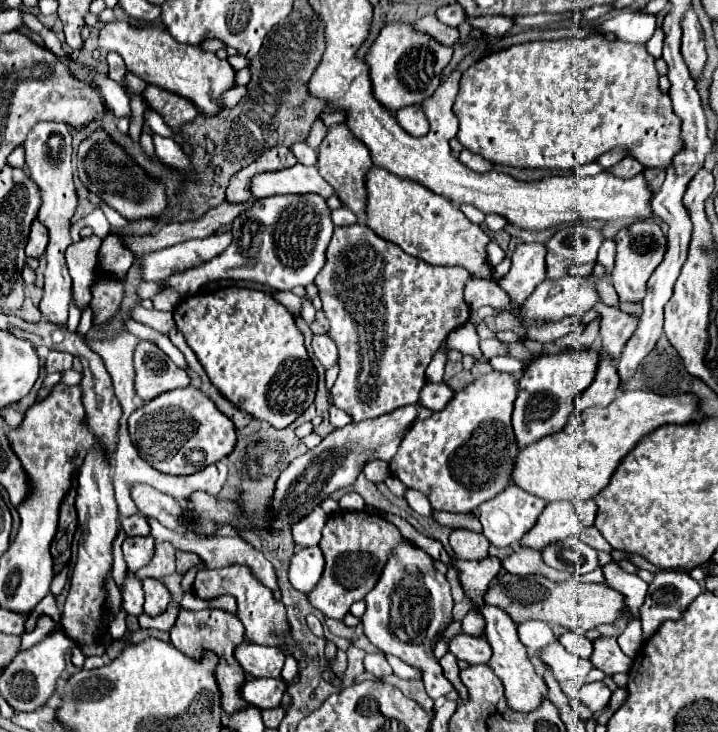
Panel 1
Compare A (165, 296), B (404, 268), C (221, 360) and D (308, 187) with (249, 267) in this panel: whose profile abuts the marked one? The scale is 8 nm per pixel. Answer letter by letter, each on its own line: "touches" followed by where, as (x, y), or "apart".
A: touches (173, 289)
B: touches (326, 255)
C: touches (193, 294)
D: touches (294, 194)

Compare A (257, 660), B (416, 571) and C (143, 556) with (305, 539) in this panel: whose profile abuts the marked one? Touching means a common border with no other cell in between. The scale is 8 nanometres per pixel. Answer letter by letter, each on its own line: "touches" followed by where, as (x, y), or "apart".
A: apart
B: apart
C: apart

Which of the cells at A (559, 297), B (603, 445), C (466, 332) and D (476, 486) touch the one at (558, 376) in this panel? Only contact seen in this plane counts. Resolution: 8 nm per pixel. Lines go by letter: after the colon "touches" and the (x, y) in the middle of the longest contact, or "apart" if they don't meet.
A: apart
B: touches (549, 434)
C: apart
D: touches (511, 416)

